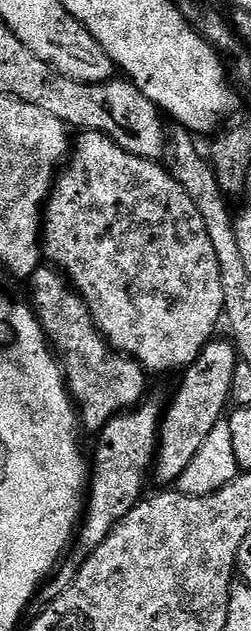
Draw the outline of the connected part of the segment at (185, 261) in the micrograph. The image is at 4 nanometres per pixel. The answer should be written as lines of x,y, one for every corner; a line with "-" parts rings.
81,132
74,141
74,156
70,164
57,176
42,214
42,249
47,260
55,268
65,274
72,282
72,288
88,305
90,315
96,324
96,330
107,339
108,344
118,353
125,353
134,358
149,374
172,373
183,371
198,359
198,355
217,336
216,324
221,324
224,317
224,296
222,295
222,275
218,271
218,255
214,251
214,243
210,243
210,235
206,235
206,223
202,215
198,215
198,207
194,207
194,199
186,195
186,191
172,178
171,172
163,164
147,161
144,157
130,155
111,137
101,133

